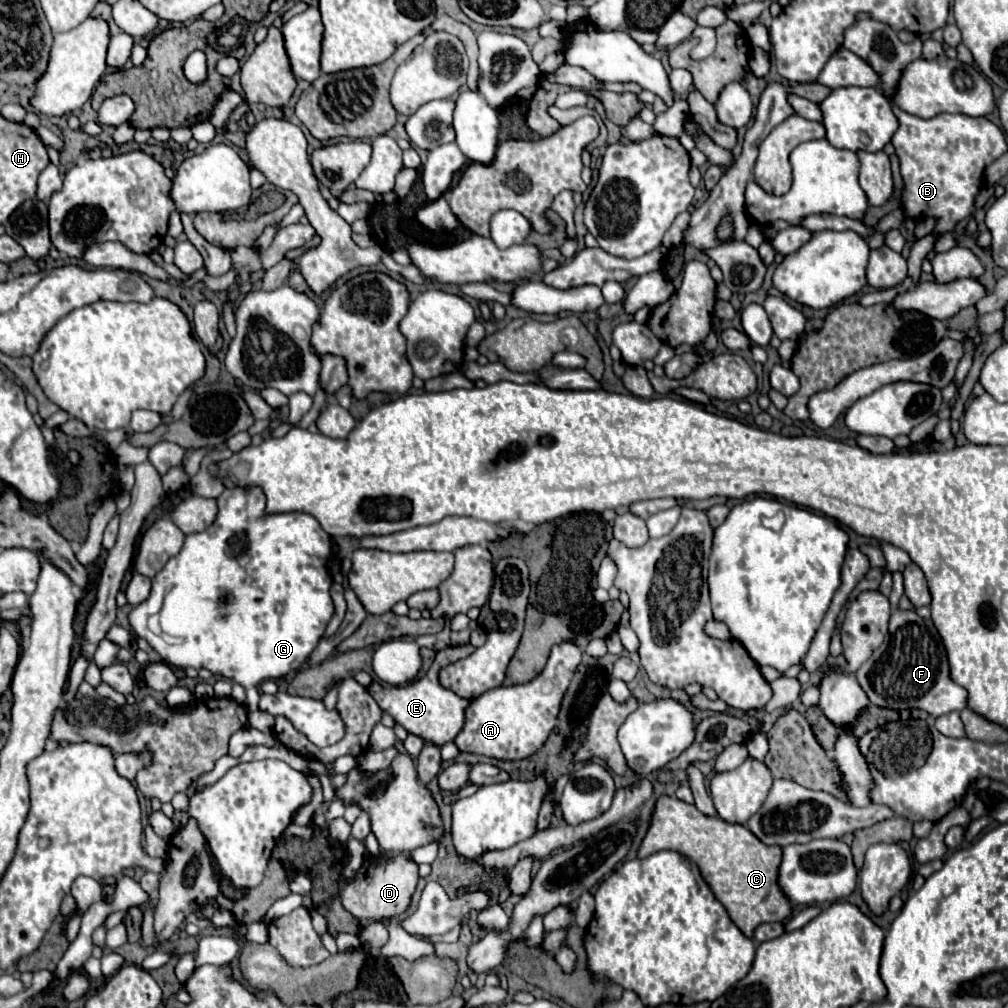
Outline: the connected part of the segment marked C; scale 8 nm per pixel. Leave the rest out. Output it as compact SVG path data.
M662 796L656 804L650 830L642 840L638 856L650 856L660 850L676 850L698 864L714 896L724 904L732 922L748 936L764 922L784 922L794 906L778 884L782 848L760 842L744 824L728 824L722 818L704 816L696 806L672 796Z

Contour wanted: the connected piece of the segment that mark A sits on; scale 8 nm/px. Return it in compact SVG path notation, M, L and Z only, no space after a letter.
M574 642L556 644L550 652L546 668L532 682L500 686L474 698L466 712L466 724L454 740L456 746L462 752L482 754L496 760L524 760L536 754L556 726L562 698L580 660L582 652Z

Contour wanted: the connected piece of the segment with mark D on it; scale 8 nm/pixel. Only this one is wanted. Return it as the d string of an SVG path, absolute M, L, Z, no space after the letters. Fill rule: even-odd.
M406 854L390 856L390 860L386 864L376 864L372 858L368 858L360 866L360 870L352 878L352 882L340 892L340 902L360 922L390 920L390 918L400 916L410 906L418 878L420 878L418 866L412 860L408 860Z

